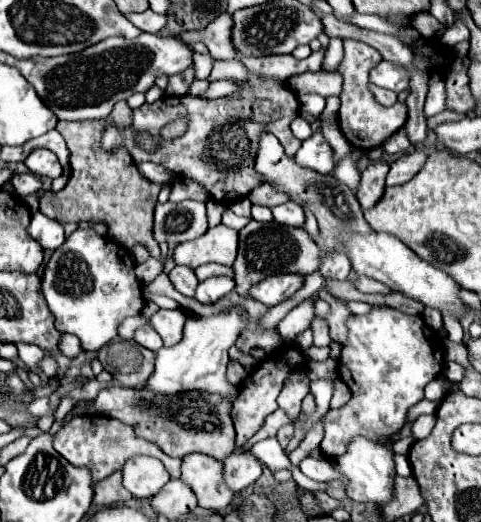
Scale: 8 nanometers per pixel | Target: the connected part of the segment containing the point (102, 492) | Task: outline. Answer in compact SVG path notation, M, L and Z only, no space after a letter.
M113 472L113 474L107 476L105 480L97 482L97 484L95 484L93 502L95 502L97 506L111 506L111 504L117 504L117 502L127 502L127 500L131 500L133 496L123 488L121 480L123 480L121 472Z

